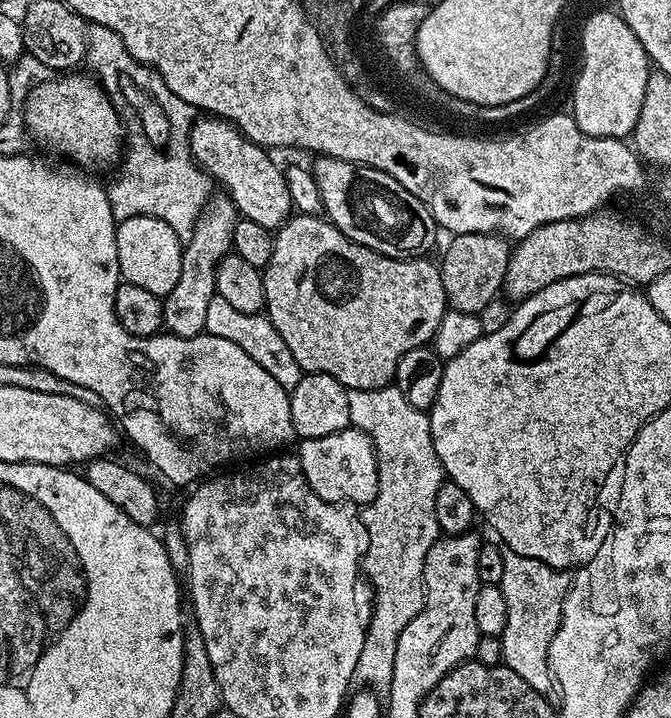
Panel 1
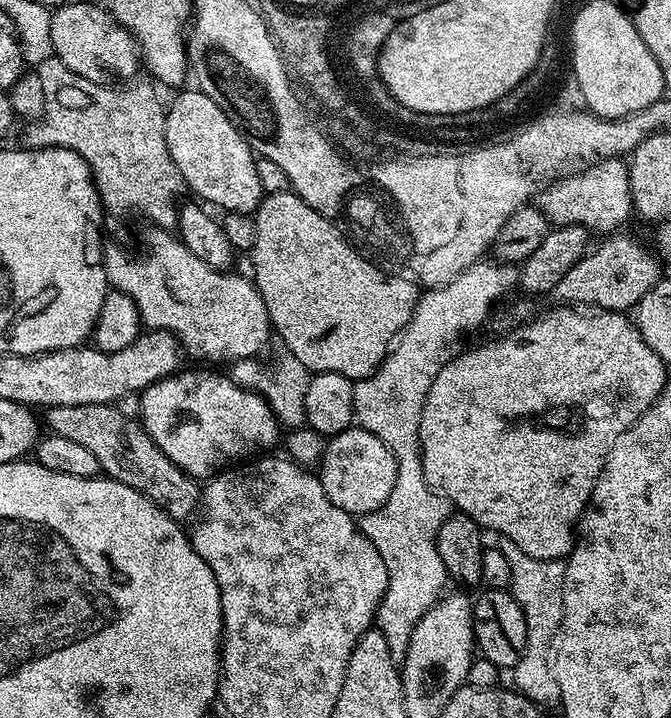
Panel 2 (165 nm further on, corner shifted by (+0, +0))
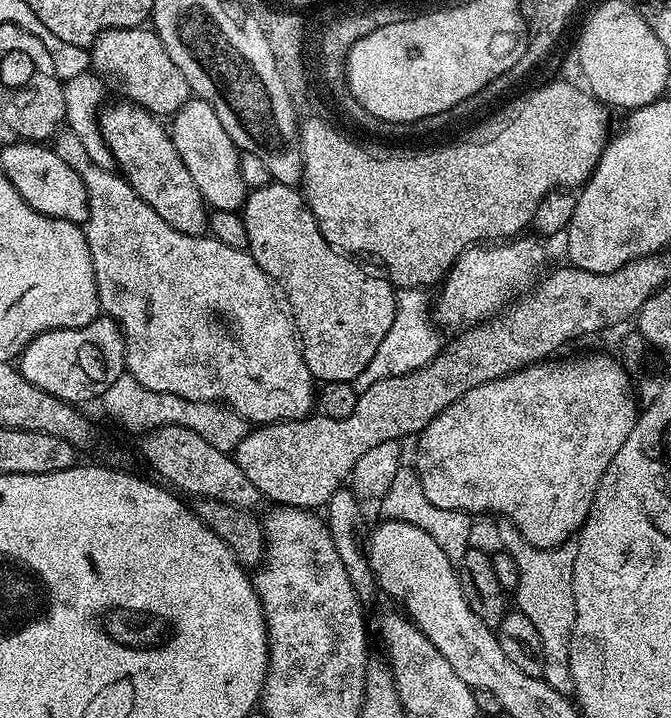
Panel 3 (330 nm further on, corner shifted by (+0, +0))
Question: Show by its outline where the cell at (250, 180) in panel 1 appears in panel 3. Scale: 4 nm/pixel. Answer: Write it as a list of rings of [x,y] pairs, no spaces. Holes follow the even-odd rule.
[[[199,98],[188,99],[171,117],[170,135],[173,146],[178,150],[178,158],[182,158],[182,162],[186,162],[186,170],[190,170],[190,178],[194,178],[194,186],[198,186],[205,205],[212,210],[235,212],[243,209],[246,189],[236,161],[240,157],[241,151],[230,138],[230,134],[226,134],[222,122],[218,122],[218,114],[214,114],[214,106],[210,106],[205,100]]]

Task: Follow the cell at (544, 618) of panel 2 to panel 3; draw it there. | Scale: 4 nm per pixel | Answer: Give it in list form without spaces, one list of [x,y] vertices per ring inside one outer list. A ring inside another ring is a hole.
[[[501,523],[496,536],[500,539],[499,547],[508,552],[518,562],[518,586],[514,589],[515,607],[530,622],[534,622],[534,630],[538,630],[538,638],[542,638],[542,654],[544,655],[543,680],[554,690],[565,694],[575,693],[574,678],[570,674],[570,638],[574,630],[576,607],[574,606],[574,590],[572,589],[572,556],[564,550],[536,548],[511,524]]]

